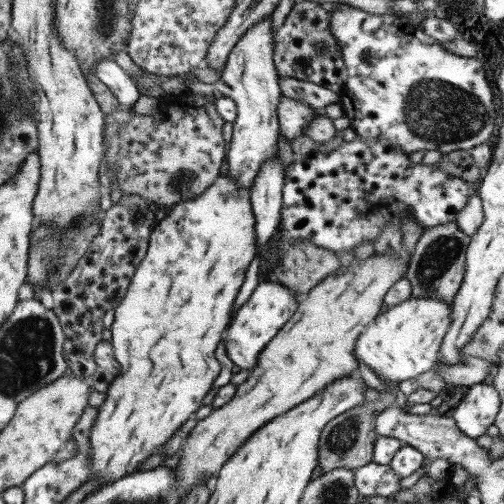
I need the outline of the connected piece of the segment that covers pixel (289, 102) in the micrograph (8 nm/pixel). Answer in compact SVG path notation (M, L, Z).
M279 96L276 108L278 132L285 140L292 140L302 135L302 130L316 117L316 109L293 100L291 97Z

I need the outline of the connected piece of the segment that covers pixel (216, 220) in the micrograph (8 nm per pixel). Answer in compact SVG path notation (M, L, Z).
M228 174L218 176L199 196L178 202L173 205L171 210L159 215L156 226L151 229L148 236L148 245L146 253L141 262L136 265L135 272L130 278L125 295L114 308L114 315L109 332L111 332L110 345L112 346L113 358L119 363L120 371L111 383L104 390L106 395L103 403L96 408L94 421L88 432L88 444L90 444L90 453L88 454L88 480L99 479L99 485L95 489L100 489L105 484L111 484L128 474L132 474L143 460L154 454L162 444L165 444L171 438L175 431L182 426L182 422L194 417L194 413L201 405L201 400L211 389L211 385L220 373L222 360L214 354L217 343L223 338L225 328L228 326L231 318L231 309L233 301L241 288L245 276L245 269L251 259L256 256L255 233L253 230L254 218L251 212L250 196L244 188L239 189L236 180L231 180Z

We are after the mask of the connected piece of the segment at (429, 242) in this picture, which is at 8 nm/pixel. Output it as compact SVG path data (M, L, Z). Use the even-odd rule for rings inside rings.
M451 221L439 226L426 228L417 239L408 259L404 277L411 286L411 298L434 298L451 304L464 275L465 253L470 237Z

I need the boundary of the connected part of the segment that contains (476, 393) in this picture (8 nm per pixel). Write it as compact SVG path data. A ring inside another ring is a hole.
M489 381L475 383L467 387L457 406L447 414L465 436L476 439L494 424L499 405L498 392Z

